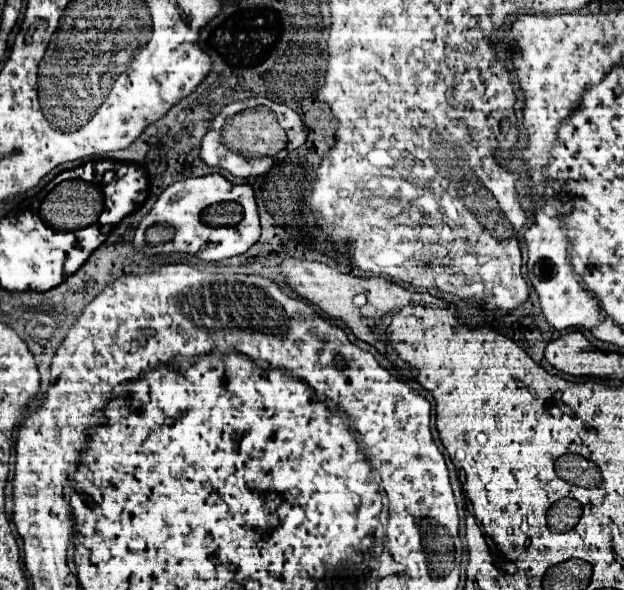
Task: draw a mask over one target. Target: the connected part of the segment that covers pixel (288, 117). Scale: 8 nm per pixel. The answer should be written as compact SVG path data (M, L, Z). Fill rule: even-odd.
M268 101L266 105L272 107L280 127L286 129L286 135L288 135L288 147L286 147L286 151L294 151L300 145L304 145L306 137L308 137L308 129L304 127L302 117L296 111L292 111L288 105L284 105L284 103L272 103L272 101Z

